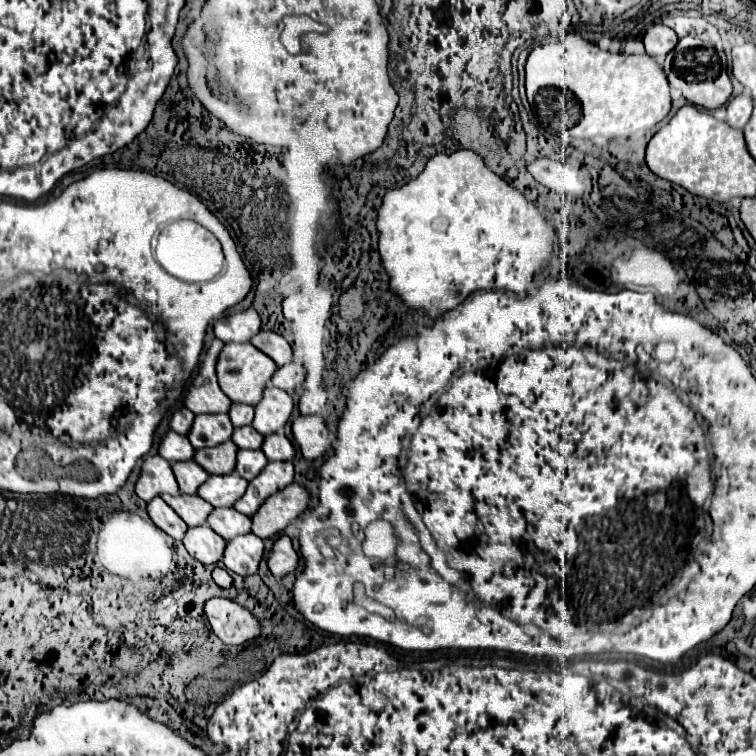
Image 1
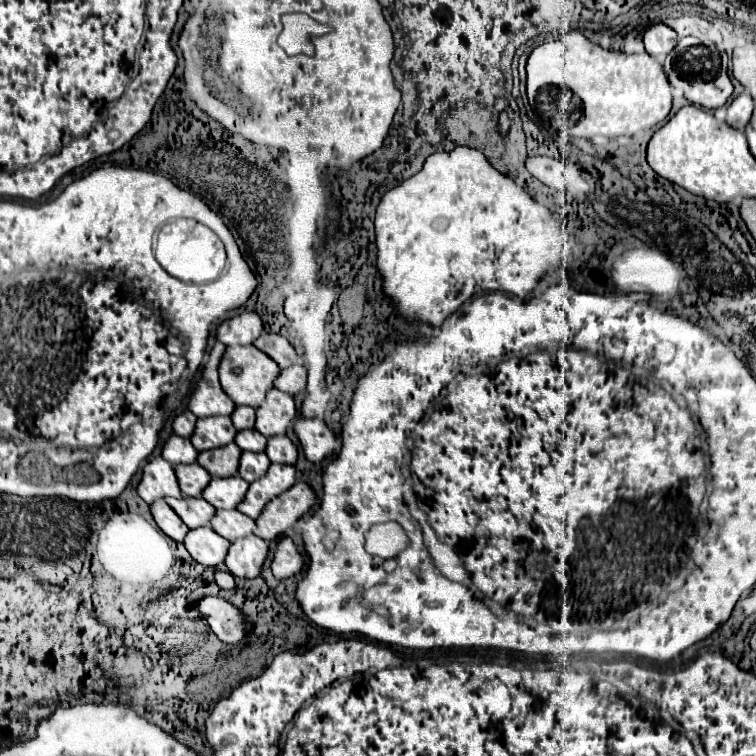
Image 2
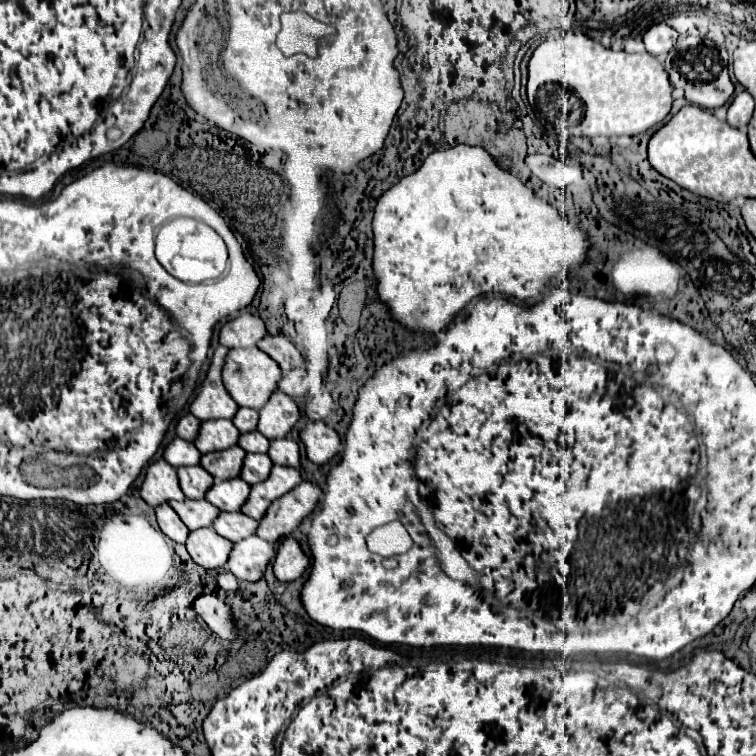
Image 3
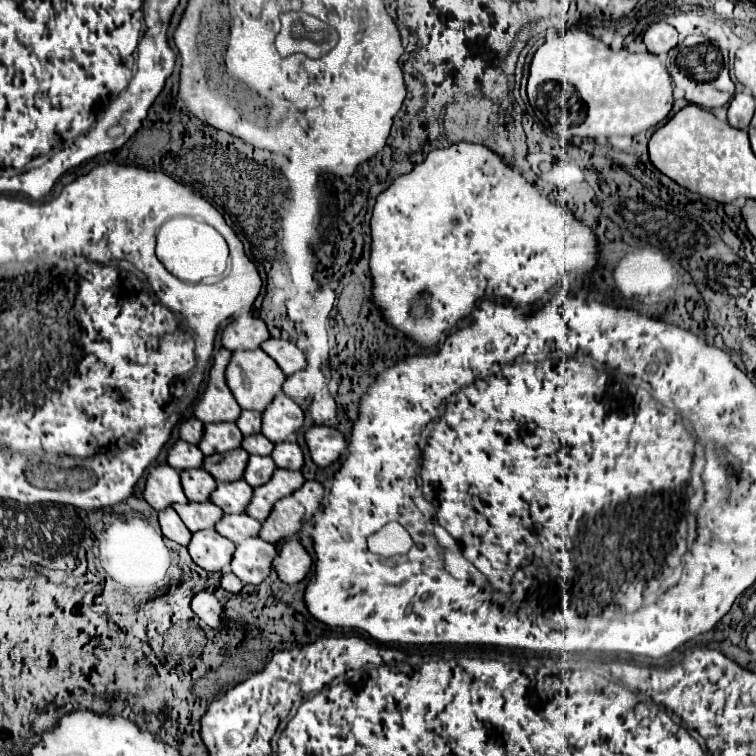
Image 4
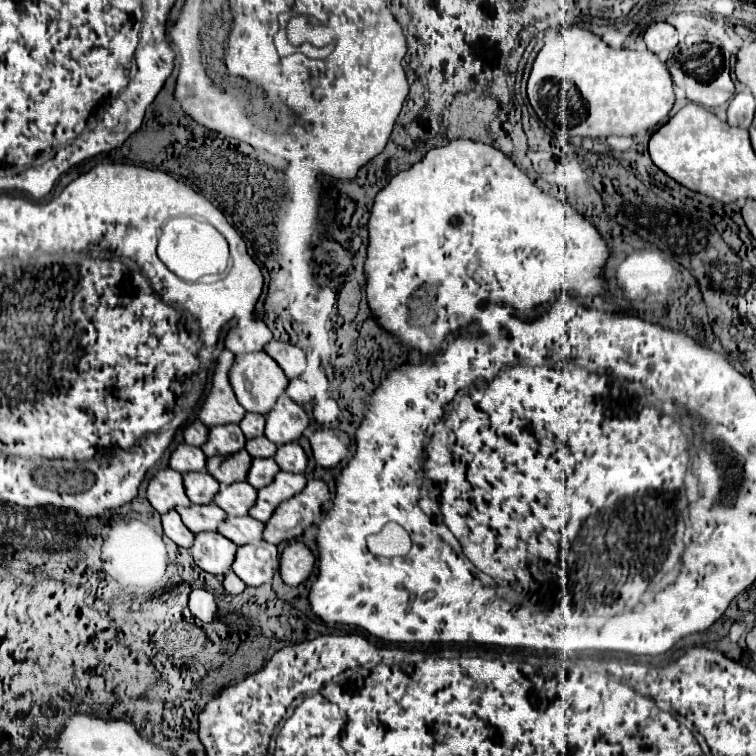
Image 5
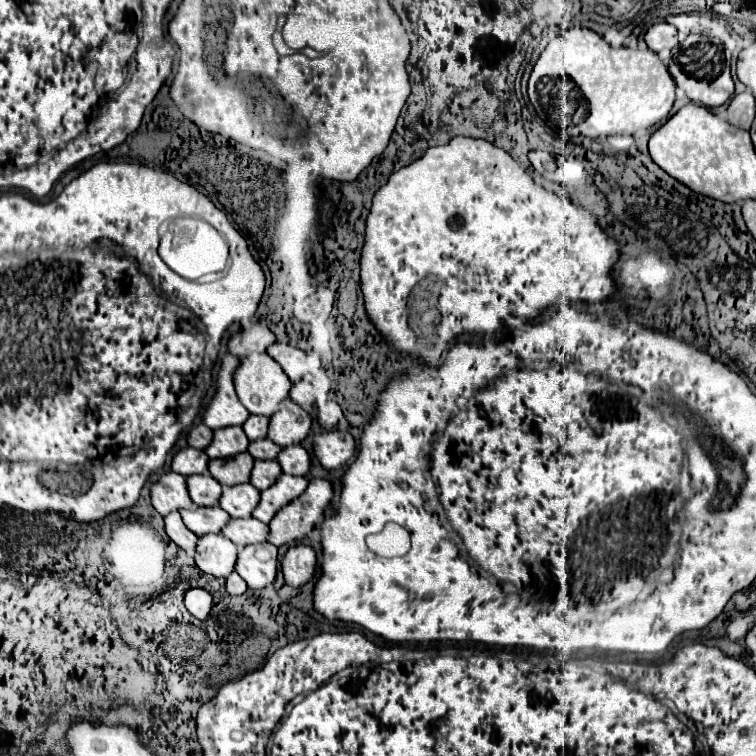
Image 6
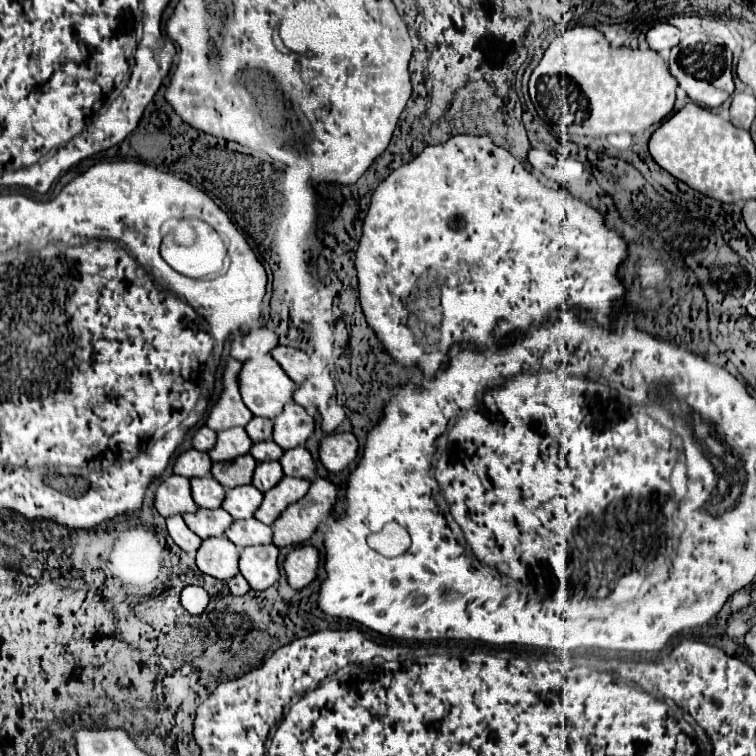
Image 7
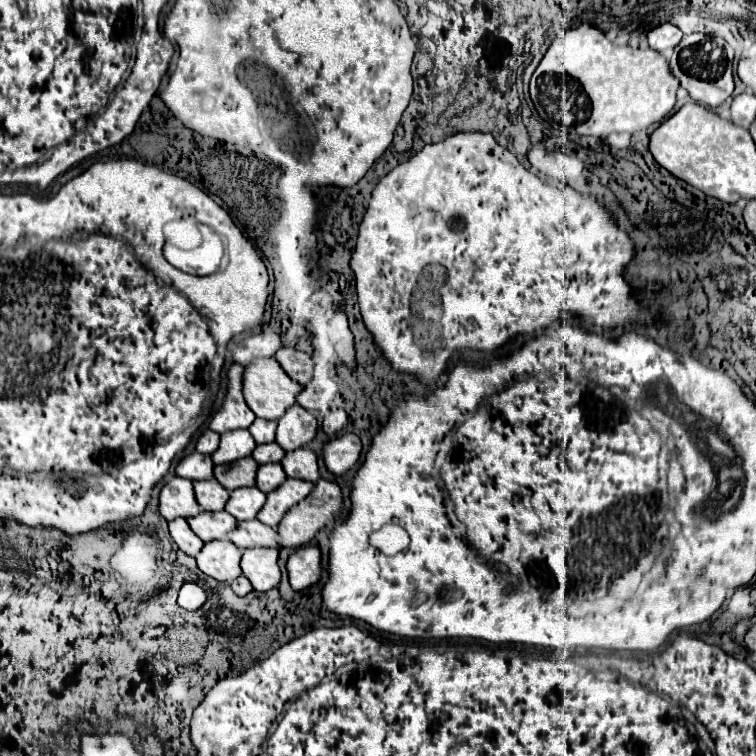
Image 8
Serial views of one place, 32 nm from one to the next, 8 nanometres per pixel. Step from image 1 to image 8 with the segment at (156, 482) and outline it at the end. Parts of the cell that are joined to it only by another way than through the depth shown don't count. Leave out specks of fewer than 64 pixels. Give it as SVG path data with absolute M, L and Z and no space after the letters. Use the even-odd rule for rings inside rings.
M180 476L166 480L166 484L160 488L158 500L158 510L166 520L174 520L178 516L196 516L200 512L200 504L194 498L192 482Z

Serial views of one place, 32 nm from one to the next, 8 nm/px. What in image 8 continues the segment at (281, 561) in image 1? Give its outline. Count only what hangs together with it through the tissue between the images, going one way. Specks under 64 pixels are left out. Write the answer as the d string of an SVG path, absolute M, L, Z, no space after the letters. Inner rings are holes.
M302 546L288 556L286 562L290 586L304 590L320 578L320 550L316 546Z

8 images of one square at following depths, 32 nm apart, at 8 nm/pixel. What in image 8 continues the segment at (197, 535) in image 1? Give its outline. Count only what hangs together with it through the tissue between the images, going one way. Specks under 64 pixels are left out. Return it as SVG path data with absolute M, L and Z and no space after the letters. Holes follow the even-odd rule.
M210 540L198 552L196 562L204 574L216 578L218 582L230 584L242 574L240 556L242 556L242 550L234 546L230 540Z

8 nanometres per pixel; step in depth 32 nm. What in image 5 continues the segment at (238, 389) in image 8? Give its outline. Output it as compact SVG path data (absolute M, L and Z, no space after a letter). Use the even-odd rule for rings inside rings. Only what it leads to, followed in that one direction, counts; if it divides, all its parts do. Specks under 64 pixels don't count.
M222 350L216 360L216 370L212 376L212 388L204 400L204 404L198 408L196 416L206 426L218 426L218 424L238 424L244 418L244 408L238 404L230 382L228 382L228 370L232 366L232 352Z

